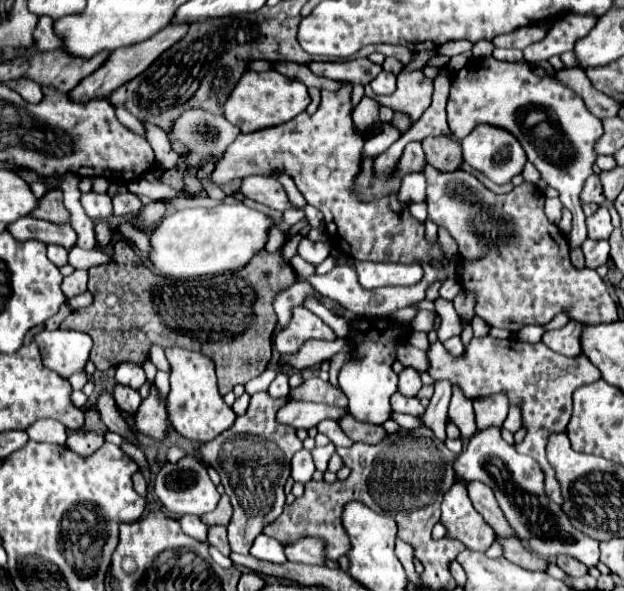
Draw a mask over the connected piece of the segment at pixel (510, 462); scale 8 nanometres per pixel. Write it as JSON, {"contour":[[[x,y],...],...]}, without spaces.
{"contour":[[[497,427],[477,431],[471,437],[467,451],[463,451],[455,463],[455,471],[459,479],[477,479],[487,483],[495,491],[499,507],[509,521],[515,537],[527,543],[527,547],[539,557],[553,559],[557,555],[569,555],[585,563],[587,567],[599,563],[599,543],[573,529],[569,517],[561,513],[561,505],[545,497],[545,475],[537,461],[533,461],[533,457],[517,453],[513,445],[505,443]]]}

